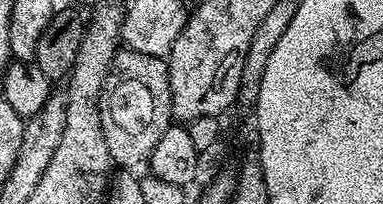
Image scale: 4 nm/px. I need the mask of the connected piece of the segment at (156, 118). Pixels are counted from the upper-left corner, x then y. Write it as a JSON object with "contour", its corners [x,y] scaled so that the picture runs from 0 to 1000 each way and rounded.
{"contour":[[[313,240],[300,260],[285,358],[274,377],[274,417],[258,480],[264,534],[264,632],[274,652],[274,716],[285,730],[292,804],[311,828],[360,828],[392,784],[399,730],[410,730],[410,691],[431,672],[431,652],[452,613],[446,559],[446,441],[441,436],[441,358],[426,289],[389,279],[379,260],[358,260]]]}

